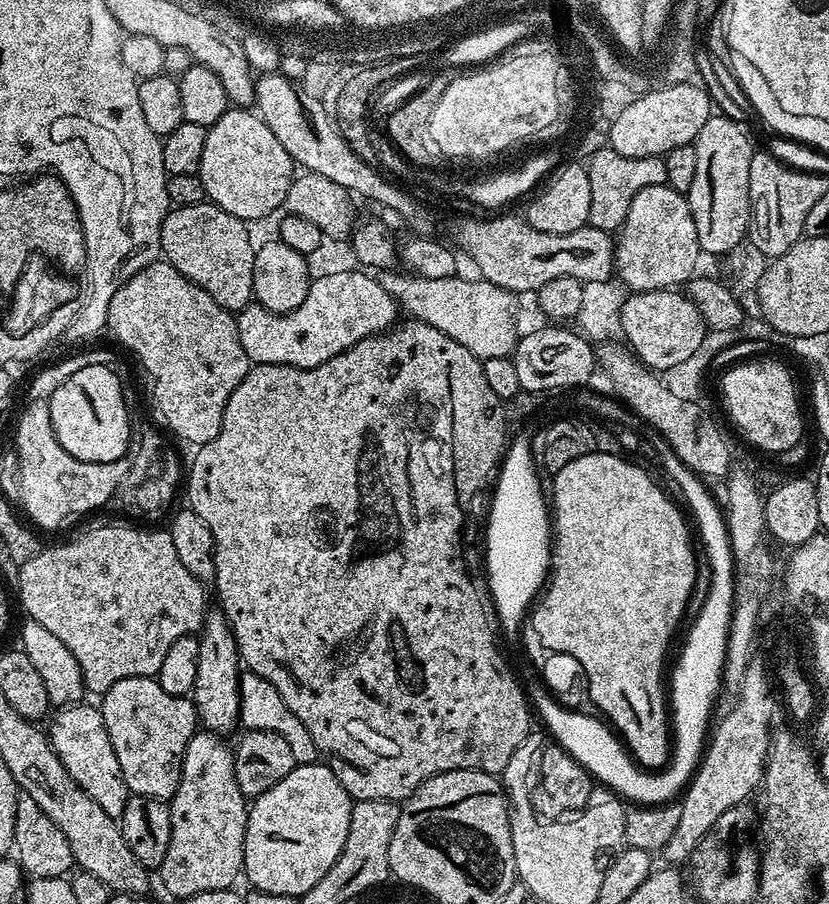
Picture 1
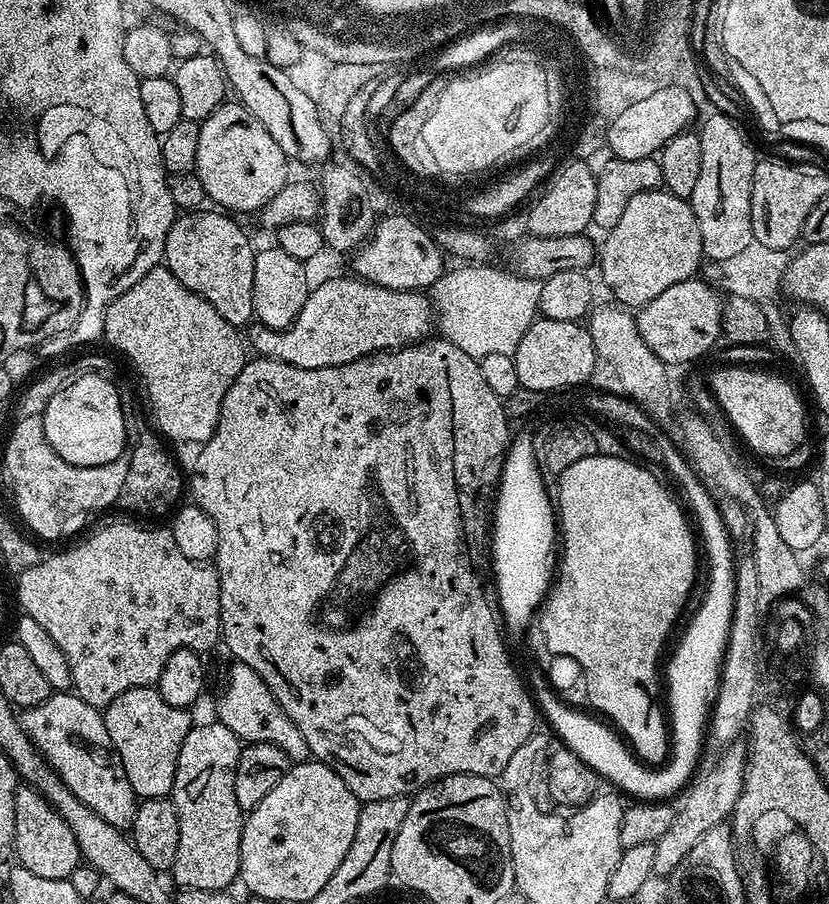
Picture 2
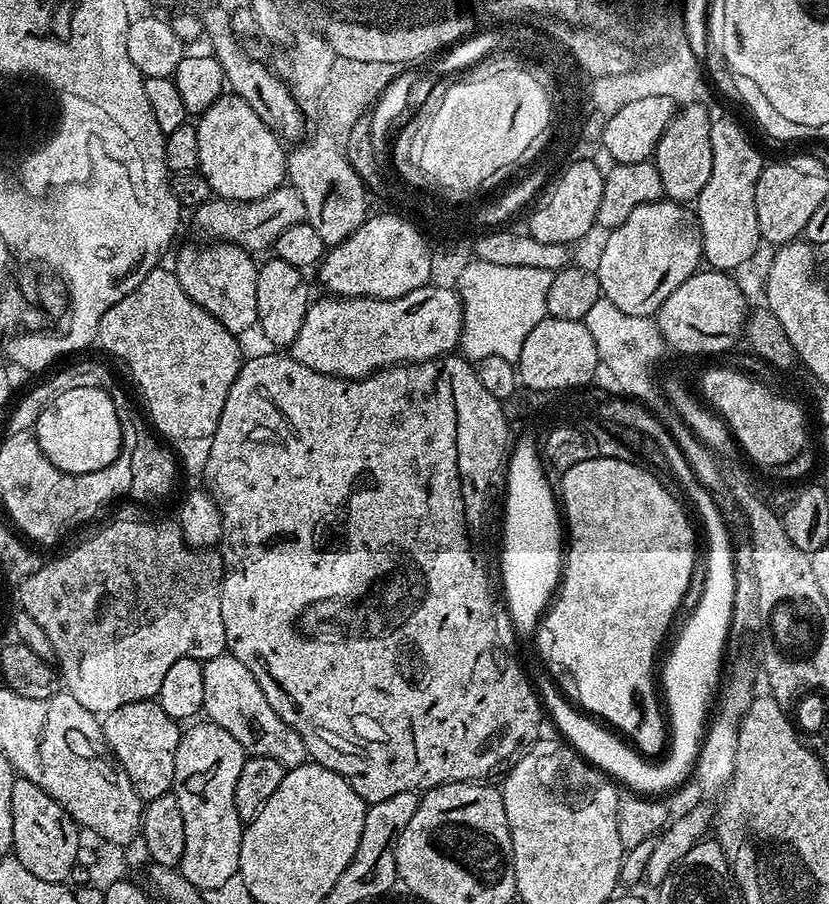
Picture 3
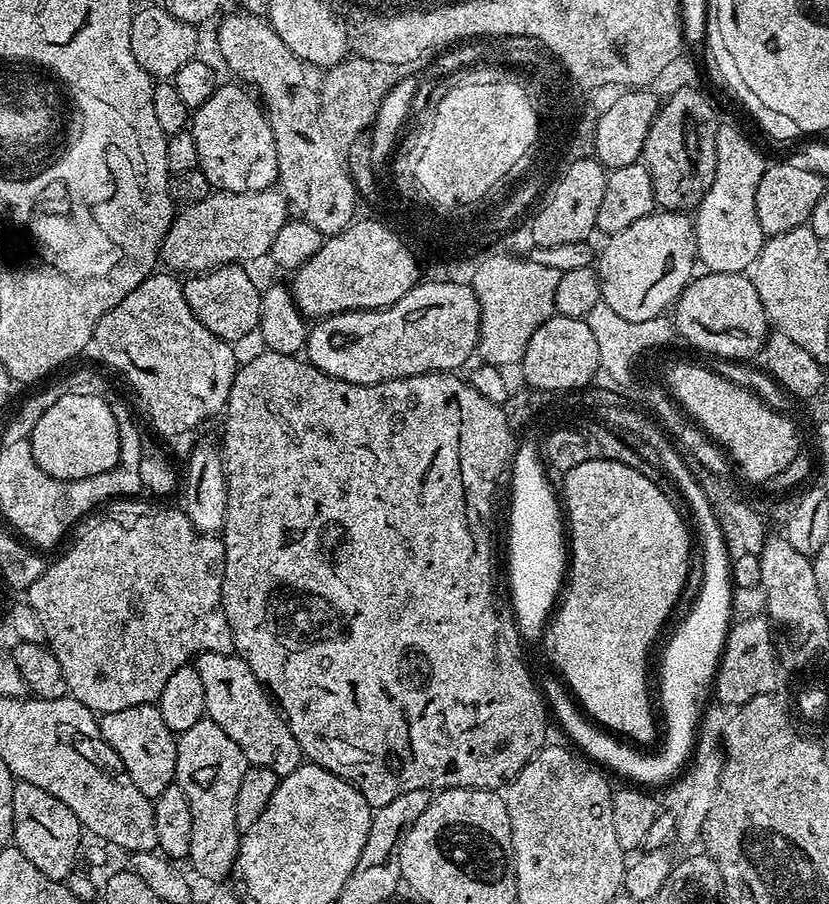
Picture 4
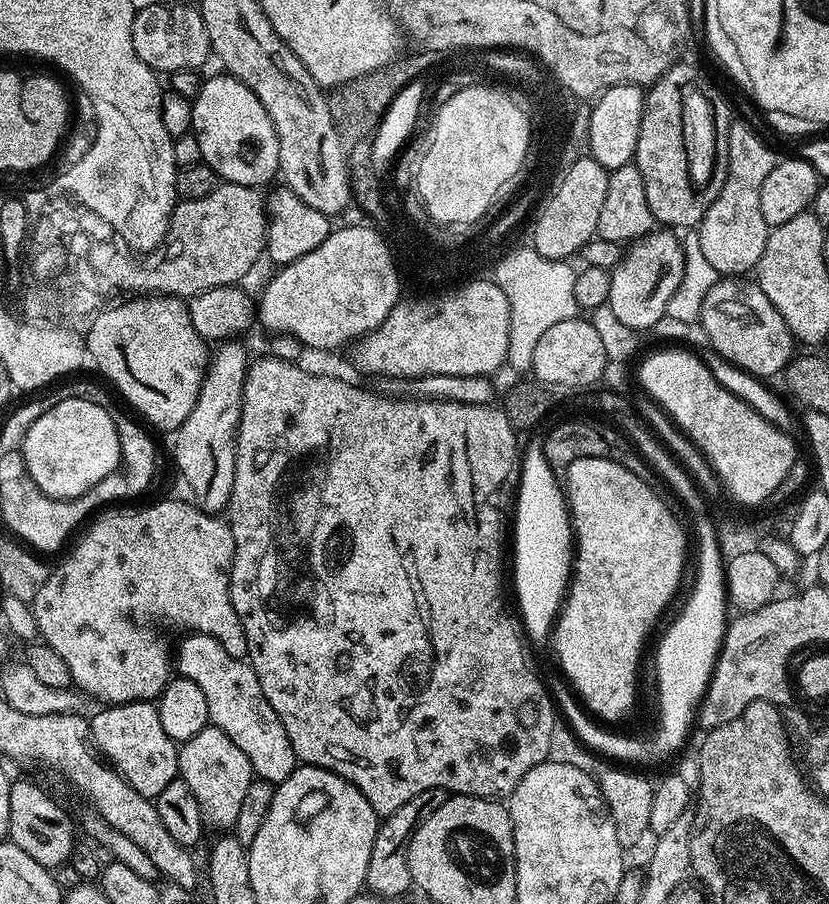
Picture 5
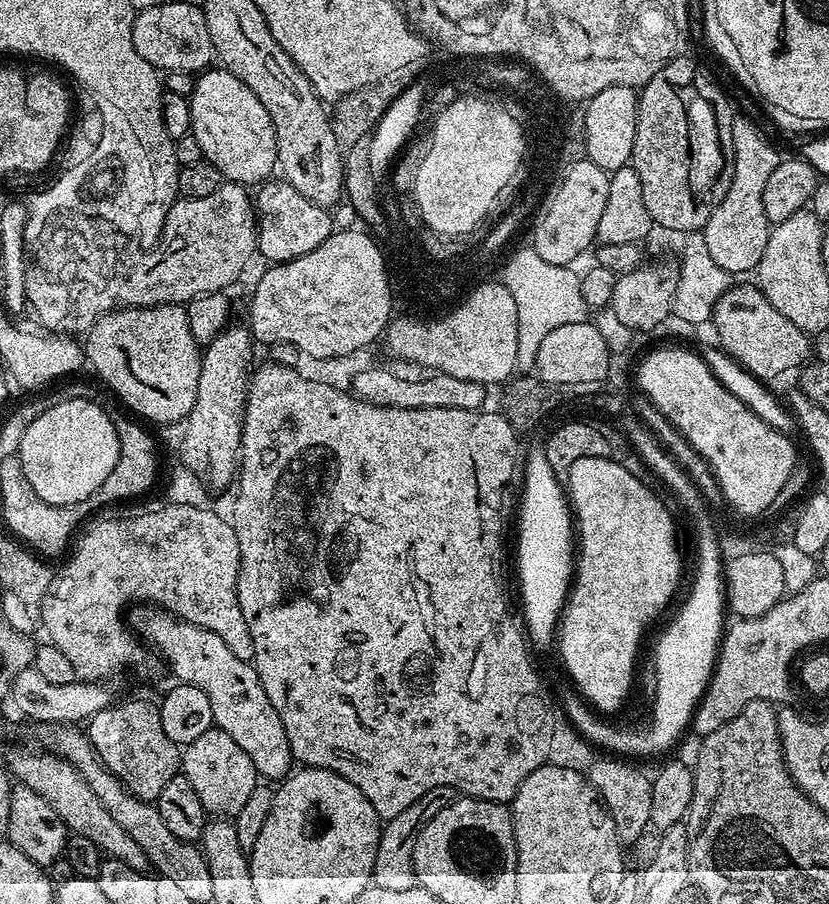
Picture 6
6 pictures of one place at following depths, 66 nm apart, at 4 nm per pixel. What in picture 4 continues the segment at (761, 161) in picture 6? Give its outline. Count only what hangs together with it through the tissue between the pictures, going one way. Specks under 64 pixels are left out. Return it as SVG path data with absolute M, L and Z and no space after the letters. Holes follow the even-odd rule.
M728 122L721 123L716 135L718 166L714 170L714 182L694 212L696 246L699 263L709 272L747 273L755 264L766 239L762 226L758 226L756 195L758 182L766 167L766 159L744 137L740 128Z

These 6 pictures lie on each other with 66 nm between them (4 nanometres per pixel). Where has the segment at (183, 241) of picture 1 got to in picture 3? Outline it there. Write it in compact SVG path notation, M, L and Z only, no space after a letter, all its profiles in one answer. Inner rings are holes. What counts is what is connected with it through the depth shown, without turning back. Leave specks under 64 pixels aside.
M203 242L184 248L176 256L174 271L182 290L190 294L226 330L243 334L257 327L258 318L258 264L253 253L237 244Z

